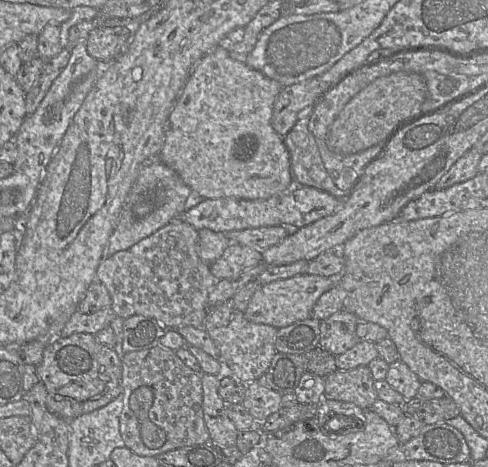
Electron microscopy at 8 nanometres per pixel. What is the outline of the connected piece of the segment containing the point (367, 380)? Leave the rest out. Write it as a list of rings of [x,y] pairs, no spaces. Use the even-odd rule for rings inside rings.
[[[369,366],[337,370],[325,377],[323,399],[353,403],[364,410],[371,409],[378,398],[374,384]]]

